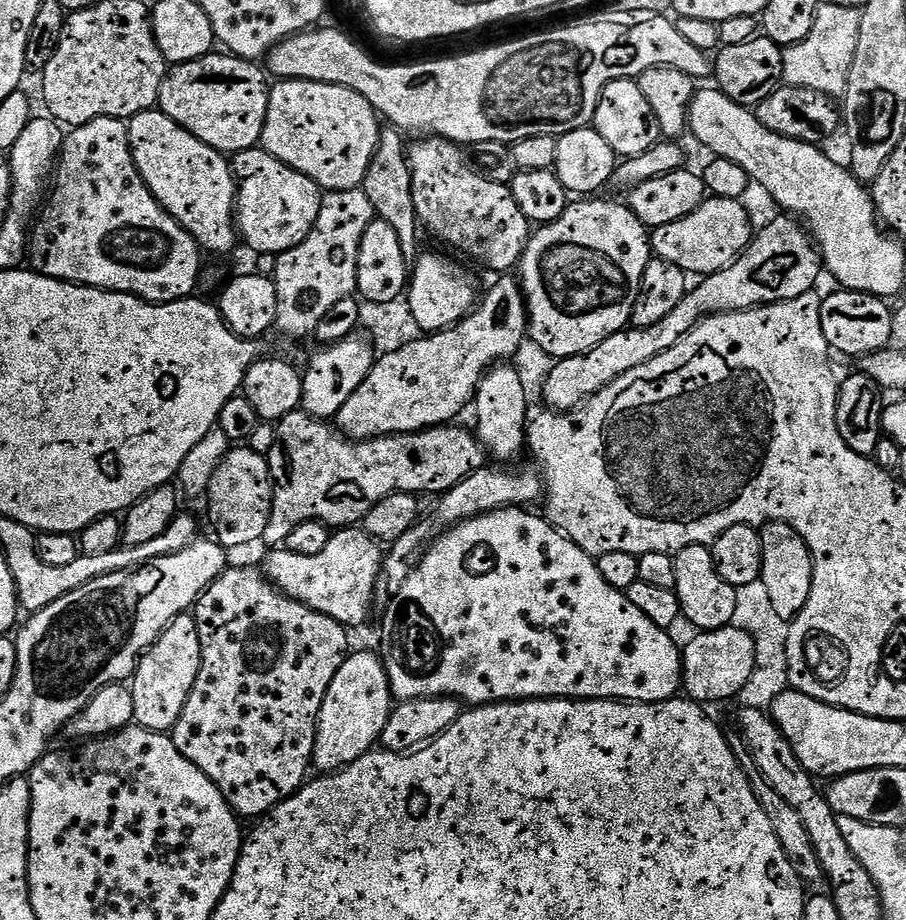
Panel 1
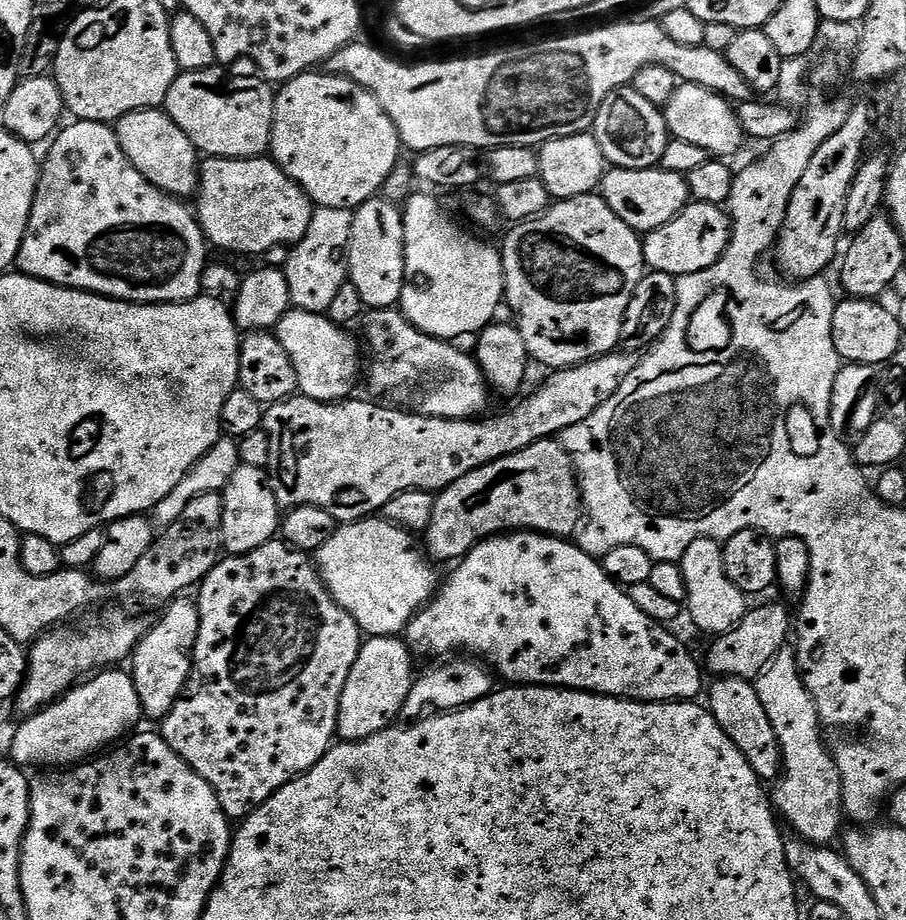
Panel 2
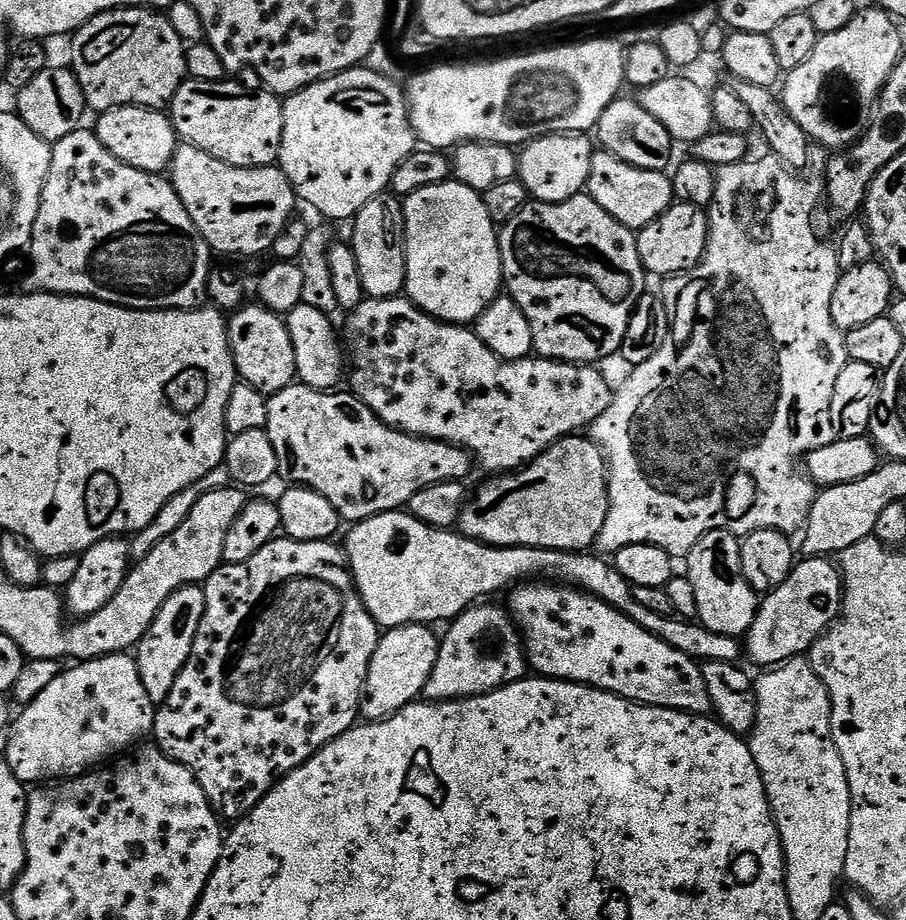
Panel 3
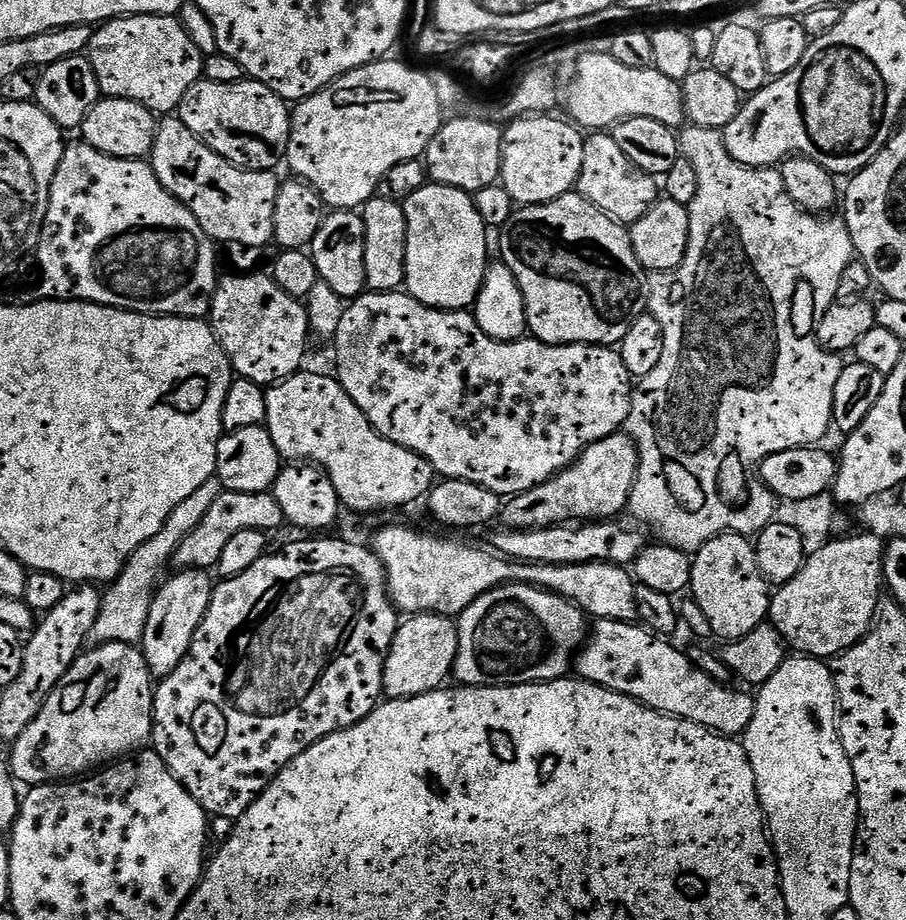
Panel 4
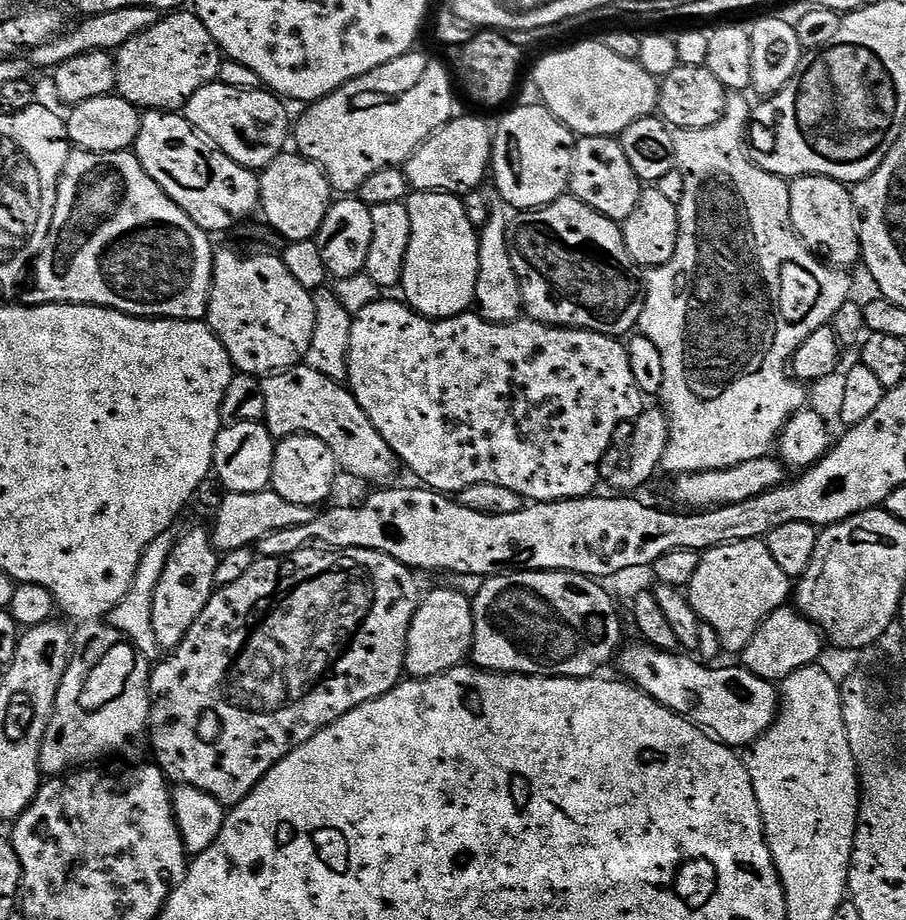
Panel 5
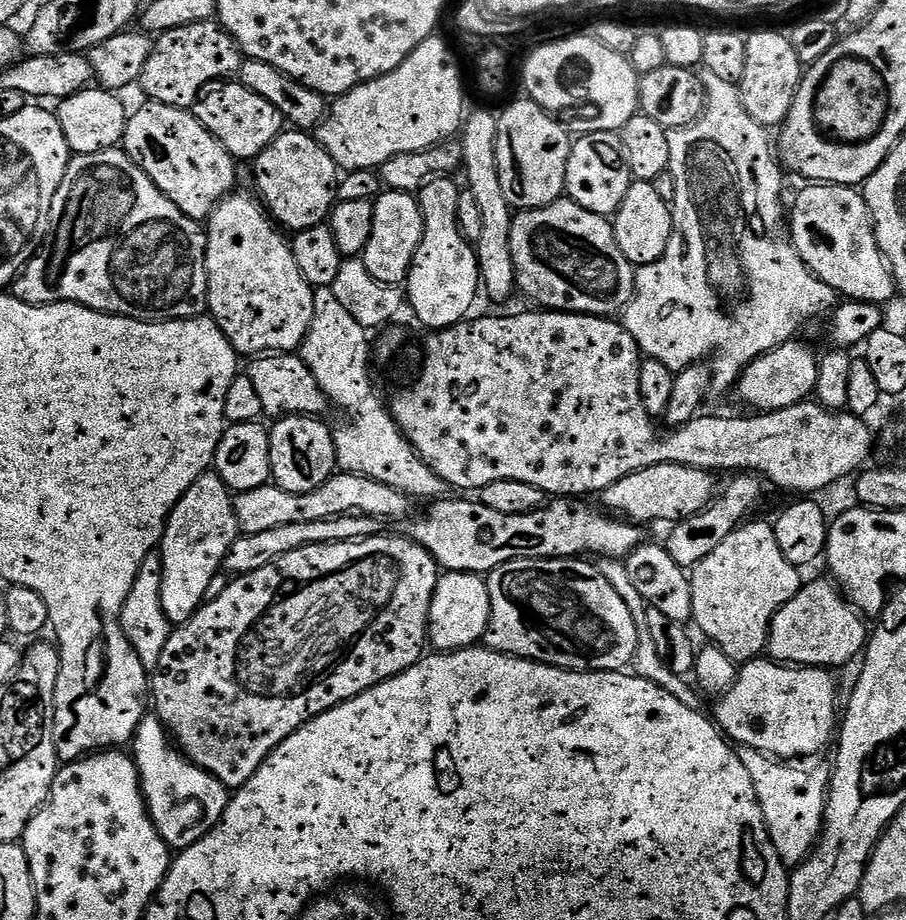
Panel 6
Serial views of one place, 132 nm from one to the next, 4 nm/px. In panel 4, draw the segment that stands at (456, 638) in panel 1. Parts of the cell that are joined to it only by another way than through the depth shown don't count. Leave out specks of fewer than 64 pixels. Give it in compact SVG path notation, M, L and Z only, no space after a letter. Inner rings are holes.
M596 620L574 668L580 671L579 679L621 692L667 716L693 720L721 736L739 737L748 727L748 720L754 718L755 699L747 700L742 693L731 692L721 681L712 680L702 669L693 667L680 648L636 622Z

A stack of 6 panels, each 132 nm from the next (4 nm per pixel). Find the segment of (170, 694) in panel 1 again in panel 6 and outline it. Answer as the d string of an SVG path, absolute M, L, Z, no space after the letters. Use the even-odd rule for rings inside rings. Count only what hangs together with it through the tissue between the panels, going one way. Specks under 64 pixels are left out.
M204 472L174 506L164 528L164 537L158 545L158 555L162 562L162 610L166 610L166 618L172 625L184 624L209 599L214 578L221 575L226 554L241 532L233 493L224 485L224 479L217 472Z

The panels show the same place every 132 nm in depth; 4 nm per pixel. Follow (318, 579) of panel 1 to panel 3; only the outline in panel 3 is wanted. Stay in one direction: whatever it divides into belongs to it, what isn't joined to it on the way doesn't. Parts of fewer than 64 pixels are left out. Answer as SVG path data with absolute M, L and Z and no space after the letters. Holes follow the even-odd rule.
M407 511L379 512L365 520L353 523L348 532L346 555L348 566L352 569L352 583L356 585L366 610L376 619L381 629L401 628L407 624L427 624L436 626L439 620L451 622L457 616L473 607L481 598L488 598L491 592L511 589L521 582L532 582L537 578L551 578L556 582L563 582L577 590L583 590L589 596L604 600L611 608L616 608L624 616L630 617L635 624L642 626L658 639L665 640L674 650L686 654L694 661L724 662L736 664L742 656L742 644L735 636L714 634L714 630L706 630L699 622L685 620L675 614L663 616L654 614L647 606L642 606L632 593L633 587L622 574L618 574L615 563L608 564L599 555L591 556L591 551L559 552L549 548L493 548L491 544L482 544L478 540L471 540L469 536L460 535L459 531L447 528L431 528L418 518L408 515Z

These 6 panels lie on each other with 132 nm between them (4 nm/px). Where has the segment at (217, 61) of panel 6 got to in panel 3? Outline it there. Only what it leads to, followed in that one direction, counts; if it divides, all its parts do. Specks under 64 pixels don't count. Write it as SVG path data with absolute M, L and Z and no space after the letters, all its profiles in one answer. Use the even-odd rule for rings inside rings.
M147 6L112 8L98 14L77 28L71 40L70 67L84 91L85 105L96 114L127 104L163 109L171 105L178 86L188 76L185 40L167 15Z

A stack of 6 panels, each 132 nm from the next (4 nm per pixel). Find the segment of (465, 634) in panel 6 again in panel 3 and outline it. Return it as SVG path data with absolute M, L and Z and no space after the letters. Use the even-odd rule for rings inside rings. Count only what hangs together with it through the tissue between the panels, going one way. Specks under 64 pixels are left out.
M407 624L401 628L389 628L381 635L378 646L374 650L374 658L370 662L370 670L366 674L364 696L360 699L360 714L365 721L384 720L413 703L423 693L426 682L434 670L434 662L440 657L440 640L427 624Z

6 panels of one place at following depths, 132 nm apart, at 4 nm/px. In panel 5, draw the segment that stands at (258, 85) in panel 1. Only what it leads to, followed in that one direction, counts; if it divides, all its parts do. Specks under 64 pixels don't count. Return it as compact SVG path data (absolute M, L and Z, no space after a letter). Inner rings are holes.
M213 82L210 84L203 84L194 94L194 98L190 98L190 102L186 102L186 106L182 110L184 119L191 122L192 127L204 137L210 144L216 145L216 147L222 149L234 162L238 162L244 168L251 168L253 170L262 170L270 162L274 162L274 158L278 158L285 151L286 145L290 140L290 120L288 124L288 112L286 109L285 101L281 97L267 91L267 90L234 90L234 86L226 86L219 82Z

